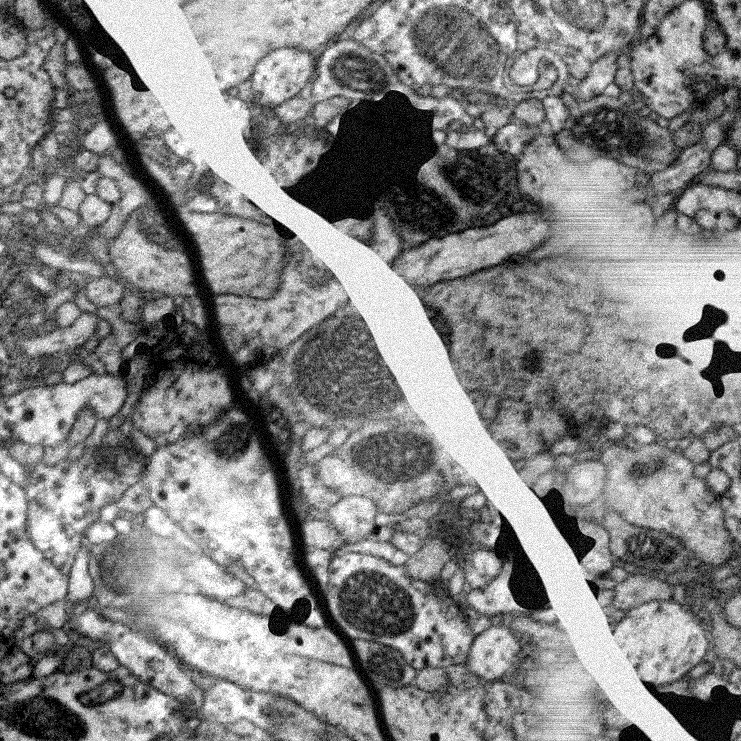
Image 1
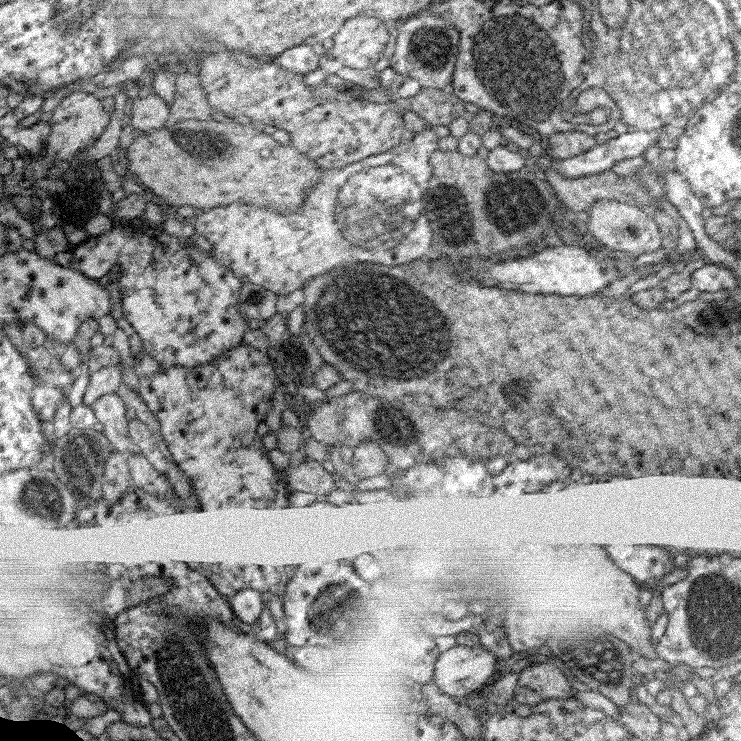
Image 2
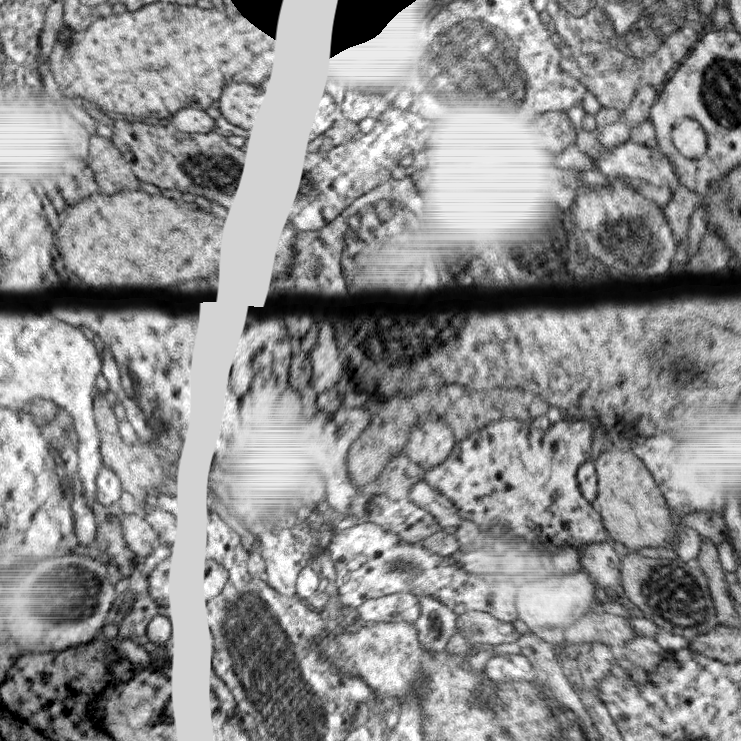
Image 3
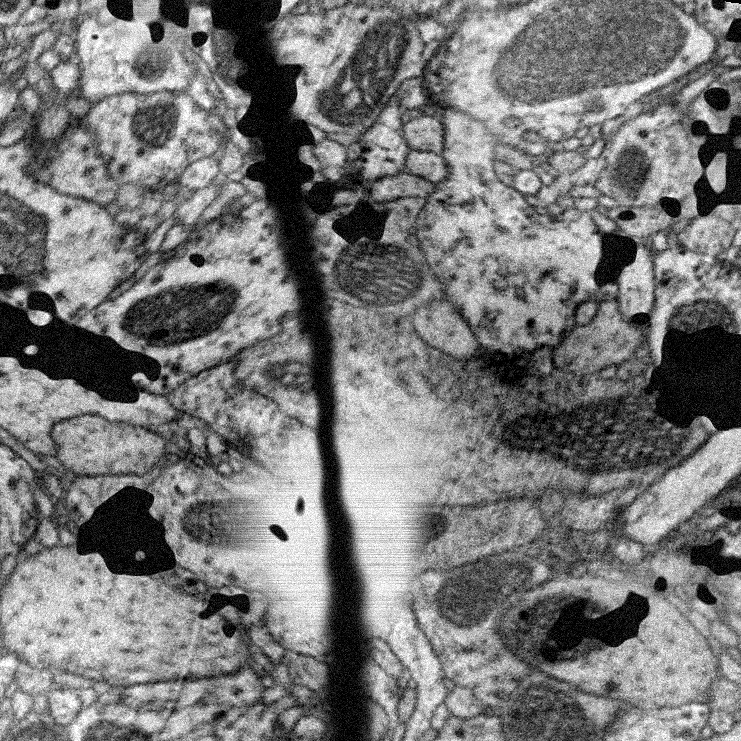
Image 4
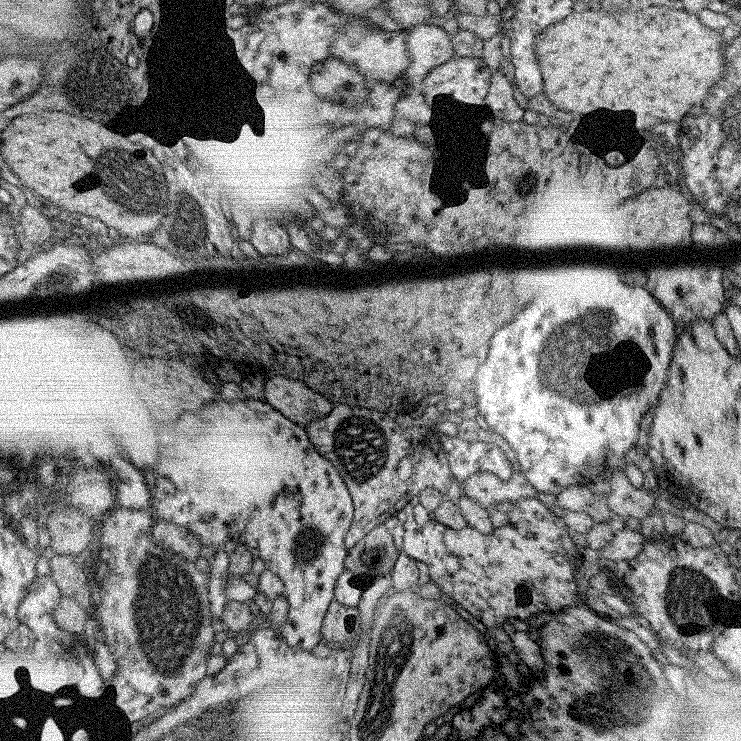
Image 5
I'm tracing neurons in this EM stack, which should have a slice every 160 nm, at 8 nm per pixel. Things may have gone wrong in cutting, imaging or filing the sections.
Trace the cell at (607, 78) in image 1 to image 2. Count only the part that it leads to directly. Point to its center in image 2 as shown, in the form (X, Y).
(603, 158)

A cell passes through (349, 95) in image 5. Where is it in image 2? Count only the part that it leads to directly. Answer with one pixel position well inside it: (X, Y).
(335, 131)

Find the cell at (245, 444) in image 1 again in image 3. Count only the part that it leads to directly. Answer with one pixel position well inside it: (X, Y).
(288, 548)

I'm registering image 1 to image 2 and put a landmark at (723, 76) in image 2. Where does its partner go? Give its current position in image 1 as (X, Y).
(642, 7)

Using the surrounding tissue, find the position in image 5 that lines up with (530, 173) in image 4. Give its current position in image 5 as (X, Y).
(263, 598)

